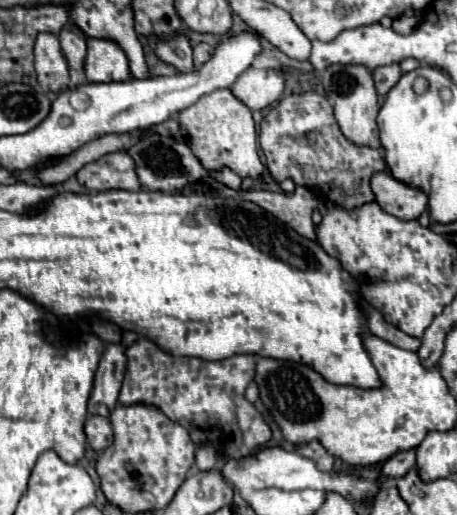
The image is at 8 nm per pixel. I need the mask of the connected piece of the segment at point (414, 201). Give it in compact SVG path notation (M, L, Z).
M388 171L372 177L372 193L376 203L398 219L418 219L426 211L426 195L414 187L396 181Z

